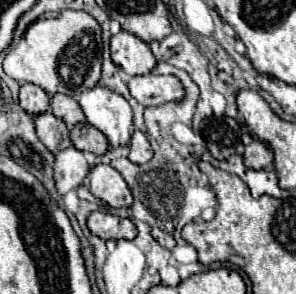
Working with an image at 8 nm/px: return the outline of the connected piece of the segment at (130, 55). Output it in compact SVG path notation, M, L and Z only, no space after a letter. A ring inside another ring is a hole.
M127 31L111 37L111 59L129 75L147 75L157 65L149 45Z

